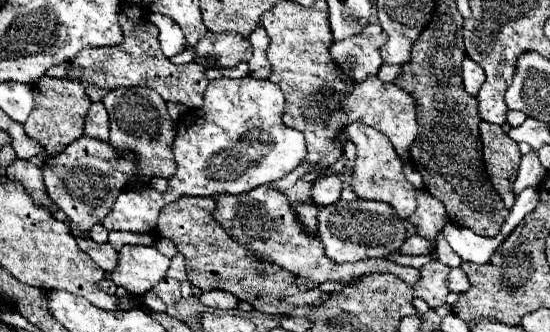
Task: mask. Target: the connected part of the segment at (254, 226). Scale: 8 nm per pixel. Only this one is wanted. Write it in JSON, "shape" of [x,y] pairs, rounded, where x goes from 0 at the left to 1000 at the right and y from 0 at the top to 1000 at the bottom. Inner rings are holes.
{"shape":[[[469,560],[455,578],[444,584],[396,584],[393,596],[393,627],[385,651],[400,669],[400,681],[415,699],[425,729],[436,741],[447,741],[465,765],[469,783],[487,783],[535,831],[549,837],[560,867],[578,867],[589,849],[636,849],[651,831],[662,825],[716,825],[727,843],[742,849],[745,861],[764,849],[764,813],[749,801],[727,801],[720,789],[709,789],[705,777],[669,777],[662,789],[604,789],[589,765],[589,735],[575,705],[564,705],[553,675],[545,669],[545,651],[527,627],[527,602],[516,578],[495,566],[495,560]]]}

